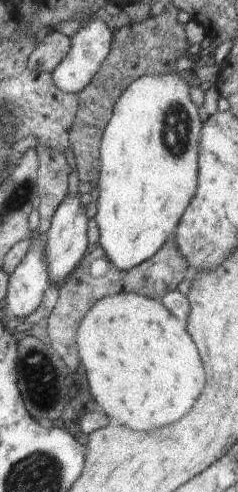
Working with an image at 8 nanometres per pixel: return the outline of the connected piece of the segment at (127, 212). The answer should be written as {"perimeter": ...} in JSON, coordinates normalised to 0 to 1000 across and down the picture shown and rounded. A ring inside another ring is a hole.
{"perimeter":[[[803,142],[735,146],[723,150],[643,150],[601,152],[576,163],[559,165],[496,197],[479,213],[475,232],[462,234],[458,248],[441,254],[441,268],[424,278],[424,297],[416,299],[416,390],[424,390],[408,409],[408,435],[399,435],[399,451],[416,463],[416,500],[433,504],[433,512],[450,516],[458,533],[492,545],[492,549],[550,549],[580,537],[609,533],[634,524],[655,512],[668,512],[693,494],[710,488],[731,488],[735,472],[744,472],[744,457],[769,439],[769,431],[794,411],[819,402],[828,390],[828,354],[836,354],[836,268],[845,268],[845,242],[828,230],[828,215],[811,209],[798,195],[798,179],[819,169],[815,148]]]}

